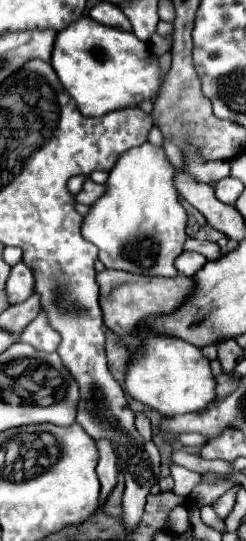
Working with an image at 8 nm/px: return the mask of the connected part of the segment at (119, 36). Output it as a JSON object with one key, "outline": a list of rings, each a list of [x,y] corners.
{"outline":[[[81,17],[59,31],[51,65],[83,117],[101,117],[115,109],[139,107],[143,101],[157,97],[163,81],[159,57],[151,53],[147,43],[139,41],[131,31],[117,31],[89,17]]]}

